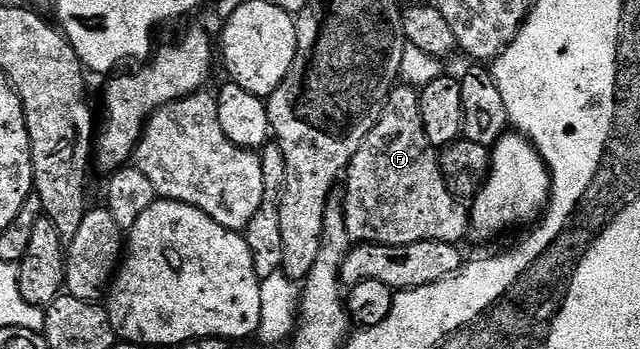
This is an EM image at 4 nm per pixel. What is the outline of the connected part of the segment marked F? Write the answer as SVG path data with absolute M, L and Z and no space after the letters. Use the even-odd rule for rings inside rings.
M393 87L374 129L370 129L366 141L358 145L358 153L354 153L354 157L348 162L348 170L342 179L342 194L346 233L350 233L352 242L356 245L377 243L397 247L414 245L418 241L459 244L460 238L467 236L470 231L469 208L461 200L455 199L450 189L446 189L446 181L442 181L440 156L437 148L426 137L426 129L422 125L420 92L414 87Z

